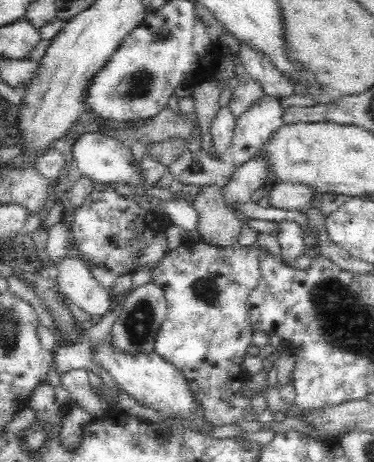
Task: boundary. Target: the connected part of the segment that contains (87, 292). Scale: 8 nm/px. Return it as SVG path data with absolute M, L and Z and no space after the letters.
M67 255L58 265L59 274L54 278L62 293L71 298L73 304L77 304L95 320L112 309L115 298L100 285L81 259Z

